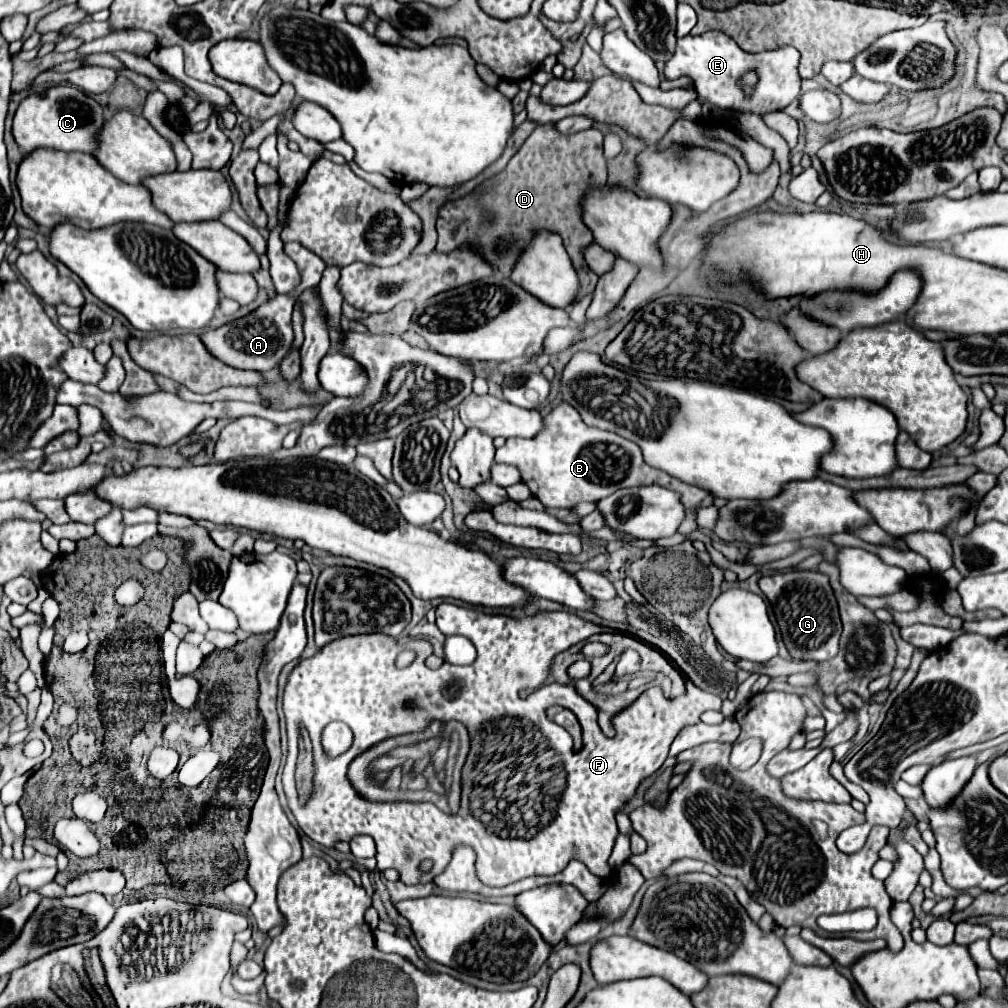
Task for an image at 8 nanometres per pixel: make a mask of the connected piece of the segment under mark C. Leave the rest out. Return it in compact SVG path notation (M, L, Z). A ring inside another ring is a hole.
M59 84L43 90L43 94L27 96L13 116L13 138L23 152L35 148L53 148L63 152L93 152L95 134L103 126L101 106L71 84Z

